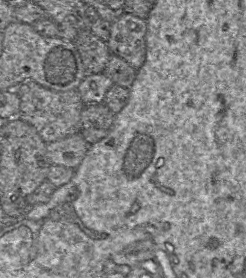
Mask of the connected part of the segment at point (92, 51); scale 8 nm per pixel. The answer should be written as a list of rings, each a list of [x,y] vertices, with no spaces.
[[[88,30],[79,31],[73,42],[86,75],[103,73],[111,56],[107,44]]]

